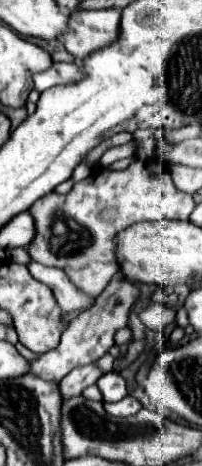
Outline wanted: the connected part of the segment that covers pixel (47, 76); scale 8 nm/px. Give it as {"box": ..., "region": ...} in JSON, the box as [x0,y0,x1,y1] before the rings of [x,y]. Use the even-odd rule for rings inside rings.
{"box":[33,63,83,93],"region":[[[53,63],[47,71],[35,73],[33,83],[35,83],[35,89],[41,93],[55,85],[75,83],[75,81],[79,81],[79,77],[83,77],[79,63]]]}

